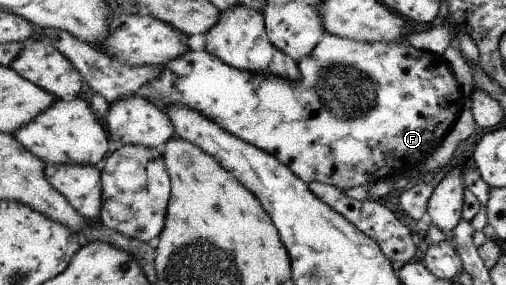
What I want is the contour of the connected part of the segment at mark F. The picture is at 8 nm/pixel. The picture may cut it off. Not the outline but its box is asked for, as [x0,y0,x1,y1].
[140,34,467,191]

